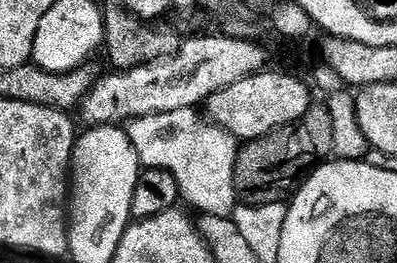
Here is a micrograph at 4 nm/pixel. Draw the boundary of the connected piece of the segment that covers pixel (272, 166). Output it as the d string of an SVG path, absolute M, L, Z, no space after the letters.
M315 104L296 123L288 123L239 148L234 177L237 196L247 205L267 205L293 198L310 174L331 160L333 152L332 115L325 104Z

